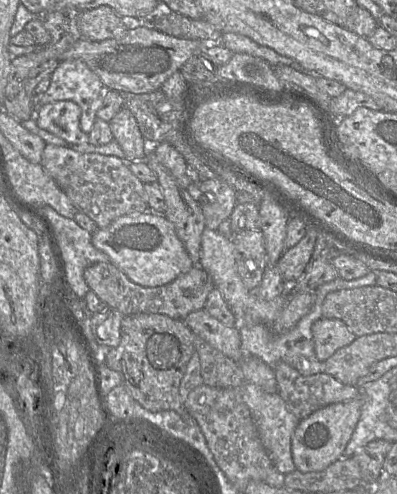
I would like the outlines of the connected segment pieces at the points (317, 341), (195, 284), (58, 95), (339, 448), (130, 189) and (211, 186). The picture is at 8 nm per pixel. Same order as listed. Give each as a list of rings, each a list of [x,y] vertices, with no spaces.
[[[321,317],[312,324],[311,330],[316,356],[322,362],[356,339],[347,325],[336,318]]]
[[[110,262],[87,267],[83,277],[90,291],[94,292],[108,307],[117,310],[123,316],[151,313],[184,320],[191,312],[203,310],[209,293],[215,288],[211,277],[198,265],[171,283],[153,288],[135,284]]]
[[[82,60],[61,61],[51,75],[51,84],[41,97],[40,107],[57,101],[75,102],[81,109],[80,128],[89,134],[106,90]]]
[[[360,389],[359,397],[346,402],[330,404],[300,420],[293,432],[291,445],[296,470],[303,473],[318,472],[341,459],[359,421],[362,404]]]
[[[46,144],[41,164],[77,210],[93,220],[98,228],[106,228],[121,216],[150,210],[144,184],[131,173],[123,159]]]
[[[209,179],[199,183],[200,205],[205,218],[206,228],[218,231],[220,225],[228,220],[237,205],[234,190],[220,179]]]

